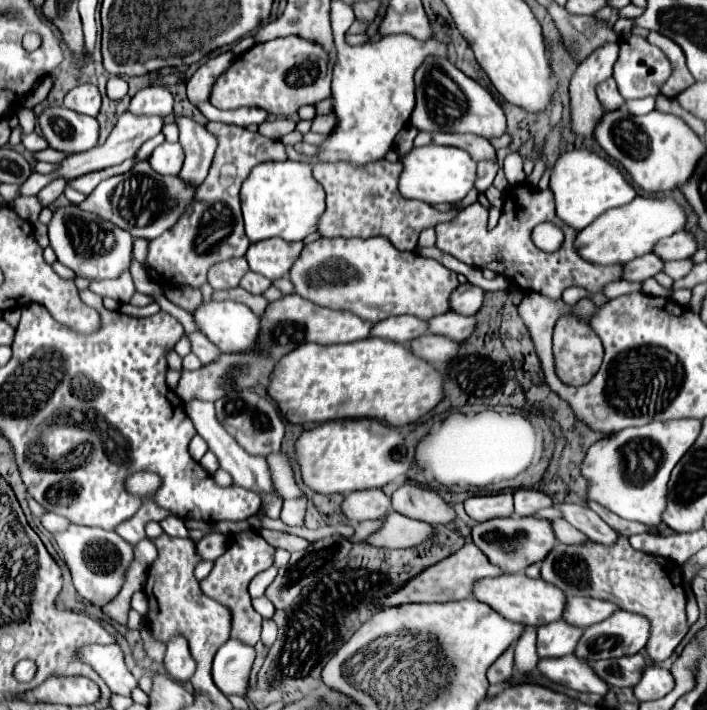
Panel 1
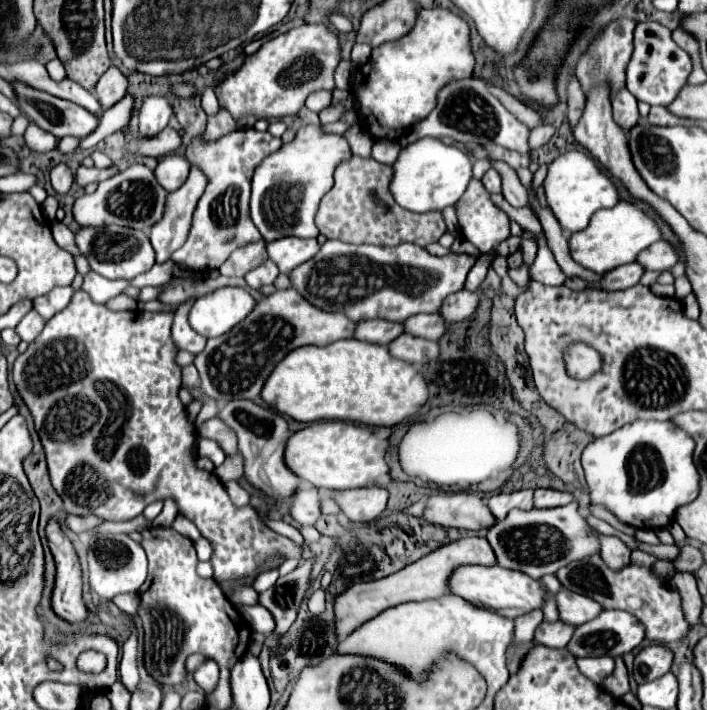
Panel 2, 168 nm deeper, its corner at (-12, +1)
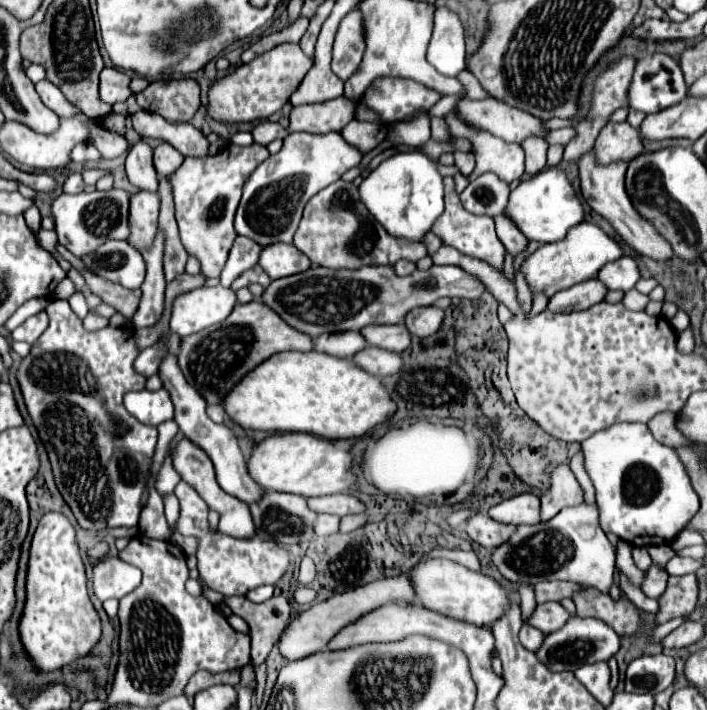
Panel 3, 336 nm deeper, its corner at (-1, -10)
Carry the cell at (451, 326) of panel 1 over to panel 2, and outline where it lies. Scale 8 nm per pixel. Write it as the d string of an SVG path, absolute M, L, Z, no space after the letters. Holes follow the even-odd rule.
M420 314L420 316L410 316L408 320L404 320L404 328L408 328L408 332L404 334L438 340L446 332L448 324L438 314Z

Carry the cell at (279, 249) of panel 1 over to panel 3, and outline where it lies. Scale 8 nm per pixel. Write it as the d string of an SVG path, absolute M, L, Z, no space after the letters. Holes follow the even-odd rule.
M277 243L277 245L269 245L261 251L259 265L271 279L281 279L281 277L289 277L293 273L307 271L311 261L295 245Z

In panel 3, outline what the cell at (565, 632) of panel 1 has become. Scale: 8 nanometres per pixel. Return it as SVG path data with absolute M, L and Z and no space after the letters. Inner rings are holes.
M523 625L521 633L519 633L519 639L521 639L521 643L523 643L525 649L529 649L529 651L535 653L543 645L545 635L541 631L537 631L535 627L531 627L531 625Z

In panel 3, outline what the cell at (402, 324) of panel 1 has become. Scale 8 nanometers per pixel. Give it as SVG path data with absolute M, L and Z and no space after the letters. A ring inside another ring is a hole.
M343 331L341 335L321 335L315 341L315 351L335 355L335 357L345 357L351 359L359 351L367 347L365 337L359 331Z

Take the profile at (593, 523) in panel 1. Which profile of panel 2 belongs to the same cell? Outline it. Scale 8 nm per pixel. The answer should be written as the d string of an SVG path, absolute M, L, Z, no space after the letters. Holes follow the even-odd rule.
M642 544L640 546L644 552L648 554L654 554L656 558L664 558L664 560L674 560L680 556L680 548L678 546L666 546L666 544L658 544L658 546L648 546L648 544Z

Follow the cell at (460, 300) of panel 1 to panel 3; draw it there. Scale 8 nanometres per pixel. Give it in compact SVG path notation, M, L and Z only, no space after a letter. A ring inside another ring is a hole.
M419 307L417 311L409 313L405 319L405 327L417 335L417 337L429 337L433 333L437 333L437 329L441 327L445 319L445 309L441 307Z

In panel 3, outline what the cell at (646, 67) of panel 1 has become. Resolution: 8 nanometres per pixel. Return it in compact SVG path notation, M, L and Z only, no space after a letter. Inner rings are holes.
M655 51L655 53L645 53L637 59L635 73L633 73L633 79L631 79L631 85L627 91L631 109L643 111L643 113L657 113L661 109L667 109L667 107L679 103L685 95L687 95L687 87L685 87L683 75L681 75L681 67L673 57L669 57L661 51Z

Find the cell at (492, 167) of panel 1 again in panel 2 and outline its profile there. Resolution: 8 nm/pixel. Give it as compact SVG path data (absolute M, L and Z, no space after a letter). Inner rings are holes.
M490 168L490 170L484 174L482 184L484 184L484 188L486 188L490 194L500 194L500 192L502 192L502 180L500 180L500 174L498 174L494 168Z

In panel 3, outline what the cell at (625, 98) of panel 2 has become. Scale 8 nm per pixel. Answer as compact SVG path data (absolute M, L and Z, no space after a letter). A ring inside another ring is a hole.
M609 121L597 141L595 141L595 151L597 151L597 161L599 163L611 163L617 159L633 159L633 155L641 153L643 145L639 139L637 129L633 129L627 121L623 123L613 123Z

